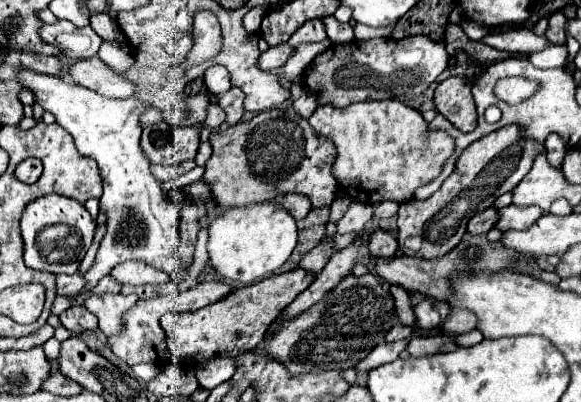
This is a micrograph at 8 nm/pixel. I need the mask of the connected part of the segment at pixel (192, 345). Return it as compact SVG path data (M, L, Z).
M297 267L289 273L263 279L261 283L235 289L221 301L203 307L201 311L195 313L169 311L161 317L161 327L169 343L169 353L175 359L183 359L183 357L211 359L211 357L237 357L245 351L253 351L263 341L267 327L311 283L313 283L313 275Z

